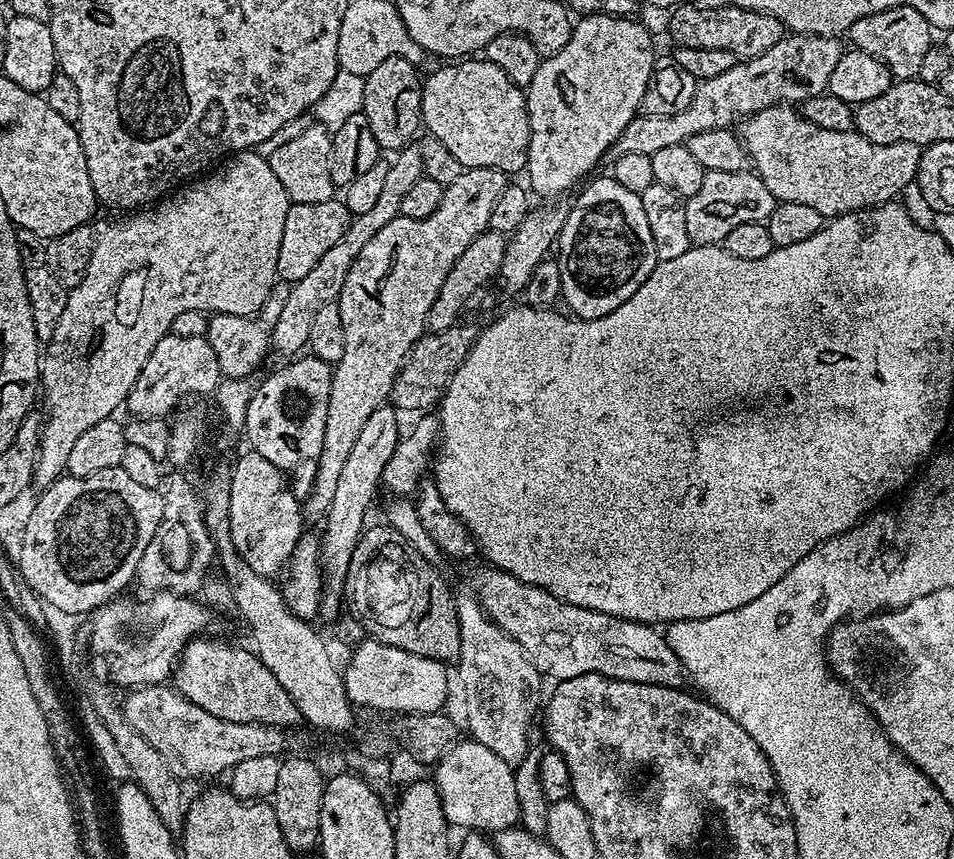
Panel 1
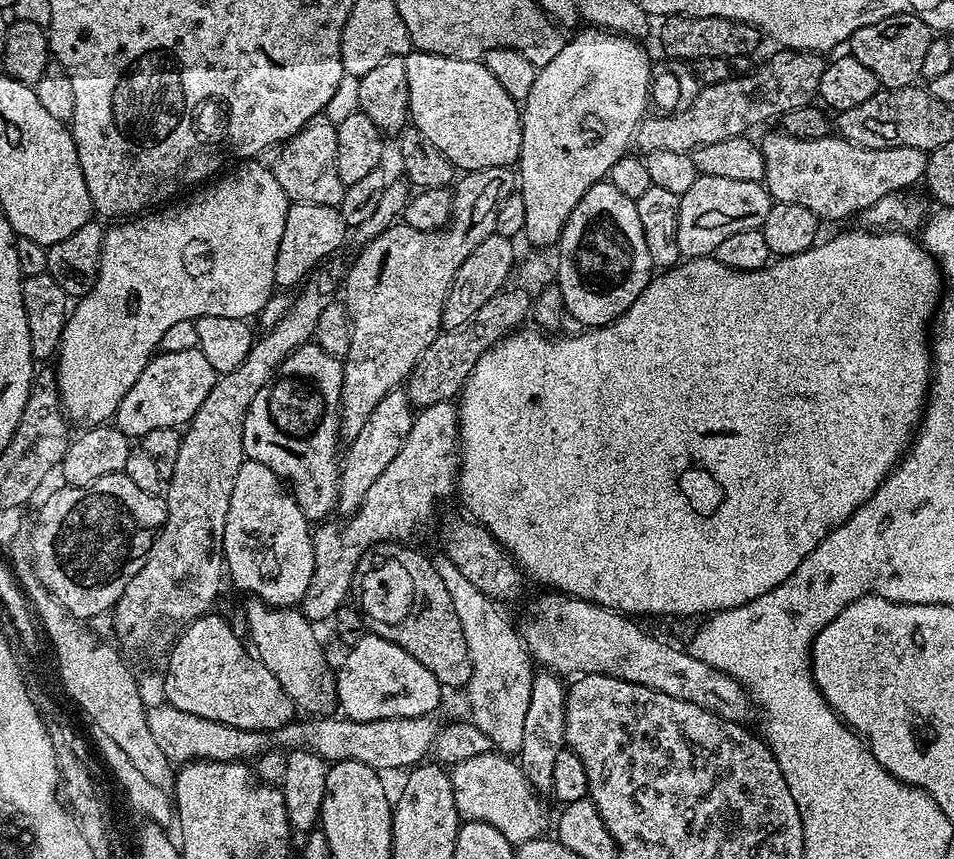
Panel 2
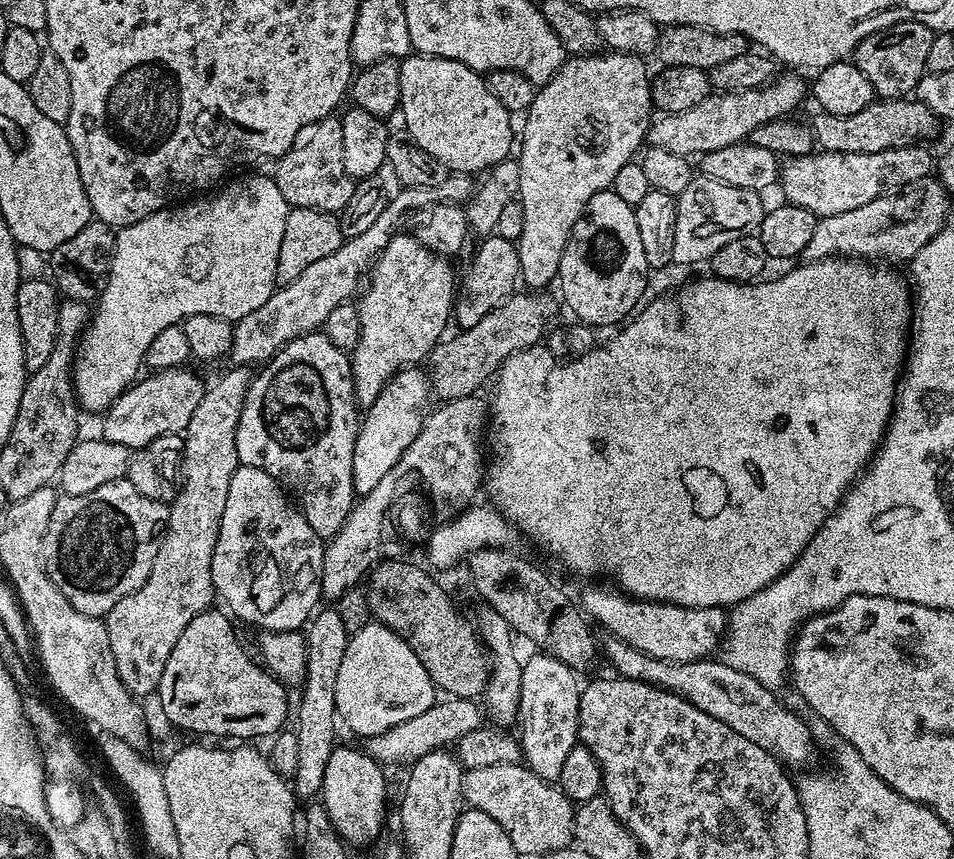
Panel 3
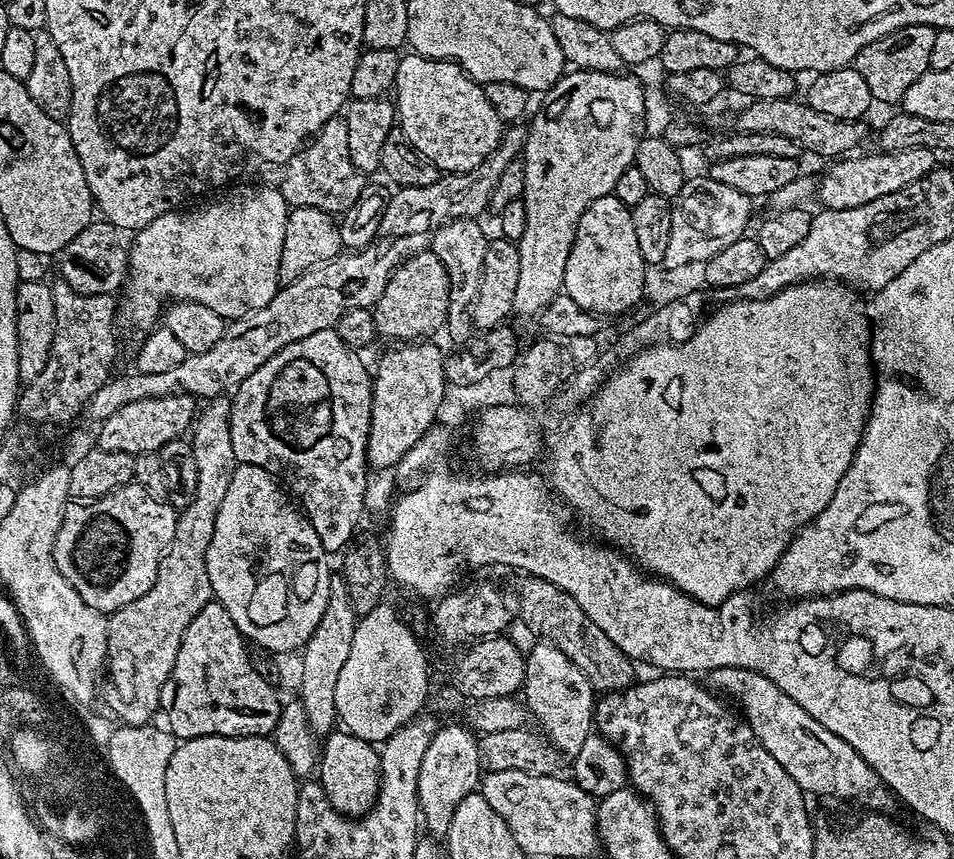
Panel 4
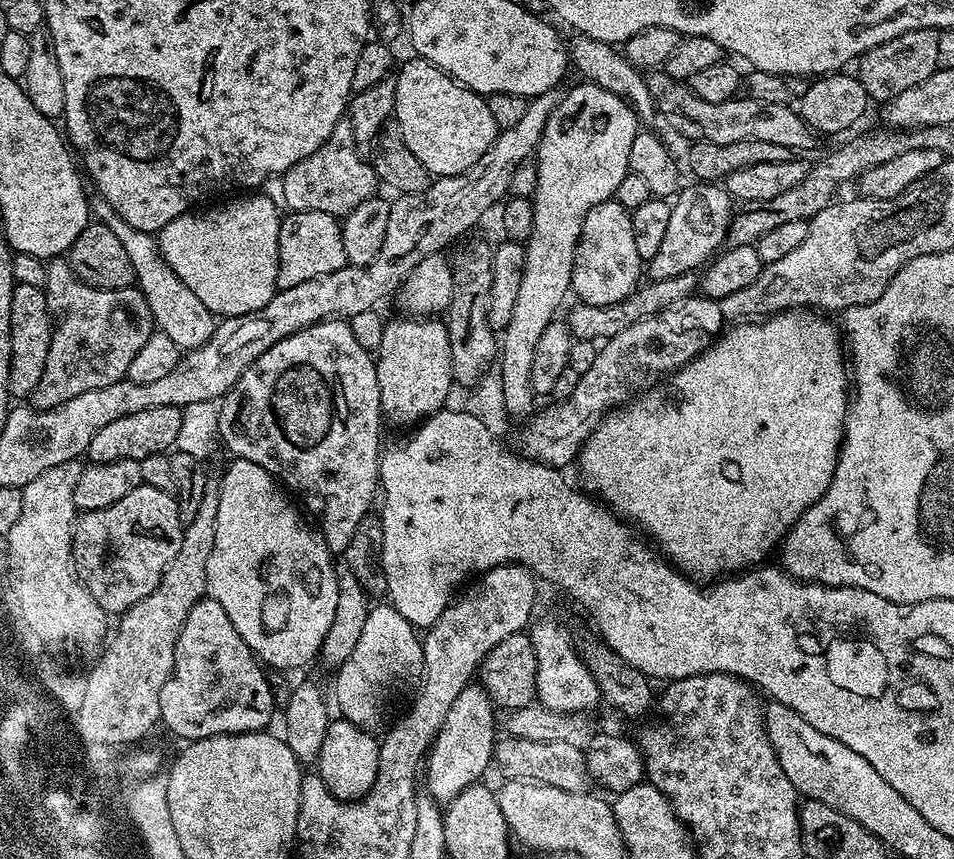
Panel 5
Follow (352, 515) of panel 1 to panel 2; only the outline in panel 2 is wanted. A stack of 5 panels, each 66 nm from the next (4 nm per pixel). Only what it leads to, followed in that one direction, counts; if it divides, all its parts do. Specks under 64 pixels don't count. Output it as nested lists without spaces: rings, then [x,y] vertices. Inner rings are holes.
[[[397,390],[386,394],[378,406],[370,413],[370,419],[366,421],[366,426],[358,433],[358,438],[354,438],[347,445],[348,453],[343,453],[340,464],[340,482],[336,488],[338,497],[338,512],[344,518],[351,517],[362,506],[364,496],[382,478],[386,466],[394,462],[394,458],[402,450],[402,442],[410,434],[410,426],[414,419],[414,405],[408,398],[407,391]]]

